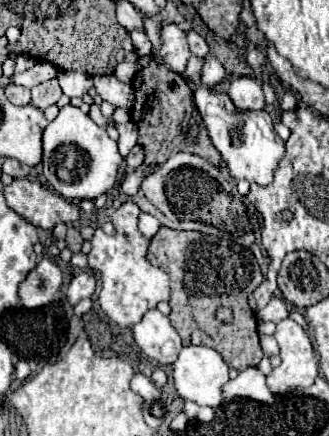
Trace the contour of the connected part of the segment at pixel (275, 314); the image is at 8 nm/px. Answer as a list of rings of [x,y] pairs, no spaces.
[[[271,298],[269,304],[265,308],[261,308],[261,312],[257,312],[259,320],[271,320],[271,322],[281,322],[287,316],[289,316],[287,304],[281,298]]]

